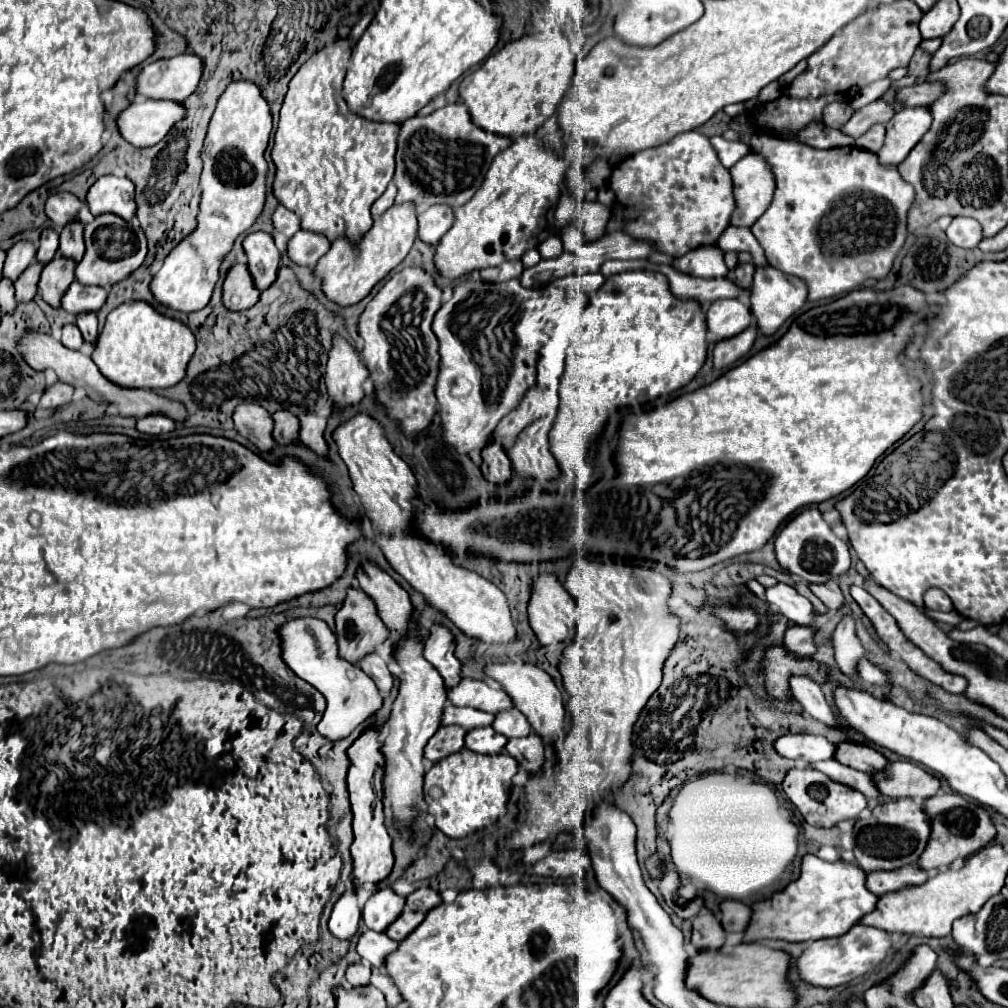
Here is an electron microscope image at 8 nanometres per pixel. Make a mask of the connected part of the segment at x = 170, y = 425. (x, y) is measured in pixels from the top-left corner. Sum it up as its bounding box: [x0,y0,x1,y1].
[136,416,176,436]

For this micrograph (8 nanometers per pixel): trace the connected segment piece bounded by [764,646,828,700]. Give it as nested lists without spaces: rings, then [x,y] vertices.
[[[770,648],[766,652],[764,660],[764,672],[766,672],[766,688],[772,698],[778,700],[790,700],[792,692],[788,688],[788,678],[790,676],[806,676],[812,678],[814,682],[824,682],[828,680],[828,670],[820,664],[816,664],[810,658],[796,660],[792,658],[784,648]]]

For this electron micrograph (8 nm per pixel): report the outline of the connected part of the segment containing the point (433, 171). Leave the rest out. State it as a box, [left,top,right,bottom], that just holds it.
[396,102,510,210]

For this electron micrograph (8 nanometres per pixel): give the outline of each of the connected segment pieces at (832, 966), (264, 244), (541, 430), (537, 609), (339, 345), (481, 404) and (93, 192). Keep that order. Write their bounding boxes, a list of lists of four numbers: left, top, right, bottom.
[[790,924,892,988],[242,232,280,292],[508,416,560,482],[528,574,576,646],[326,338,368,410],[434,272,590,454],[86,176,136,218]]

